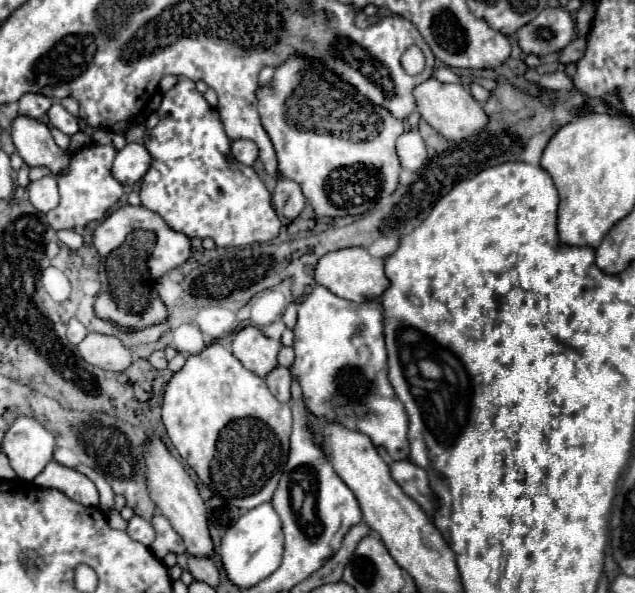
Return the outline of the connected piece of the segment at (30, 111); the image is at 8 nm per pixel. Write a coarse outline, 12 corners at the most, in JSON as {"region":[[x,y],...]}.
{"region":[[26,94],[18,102],[18,116],[40,120],[52,100]]}

